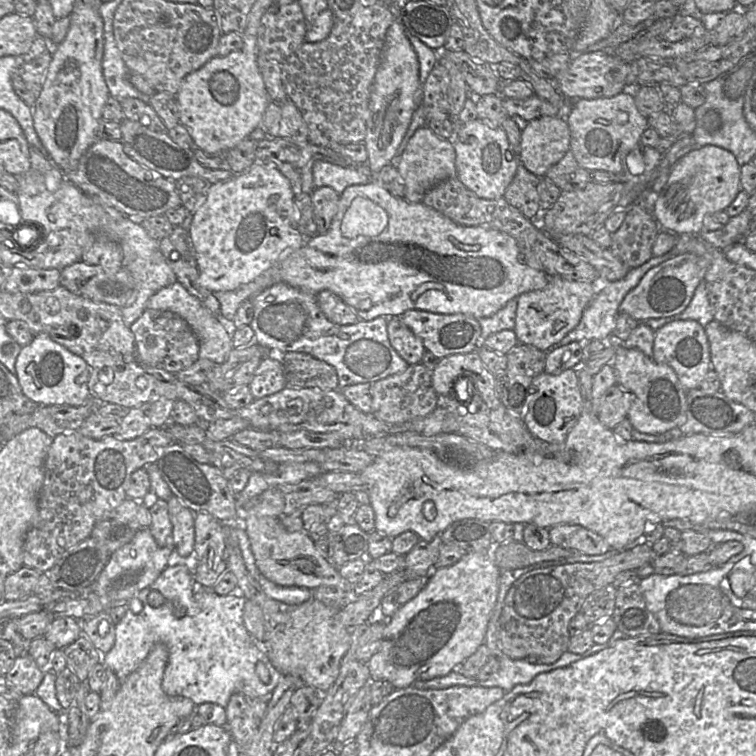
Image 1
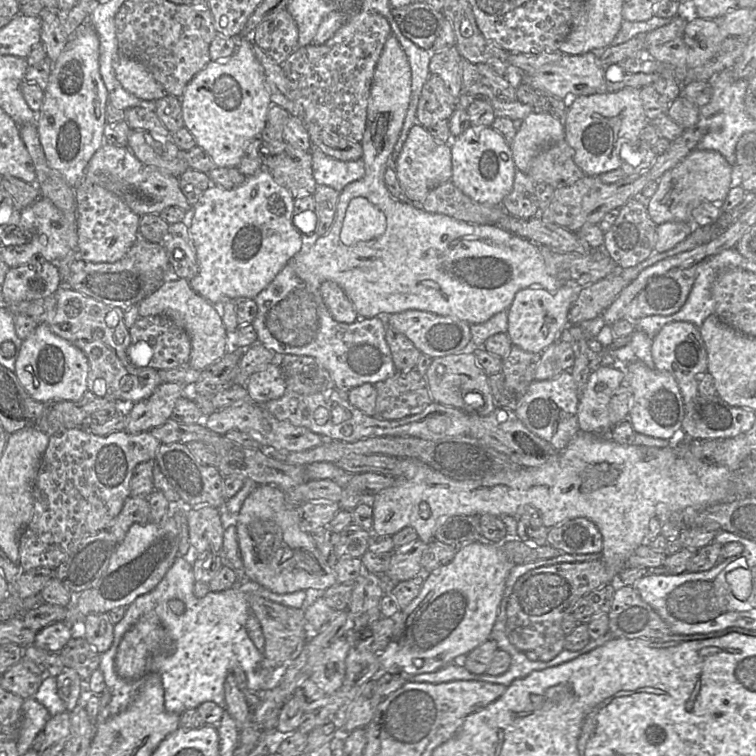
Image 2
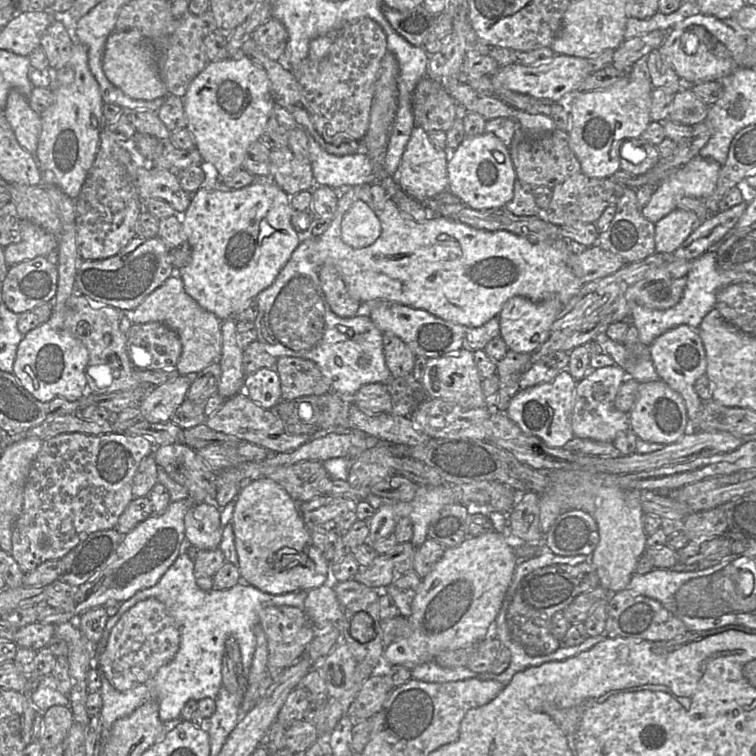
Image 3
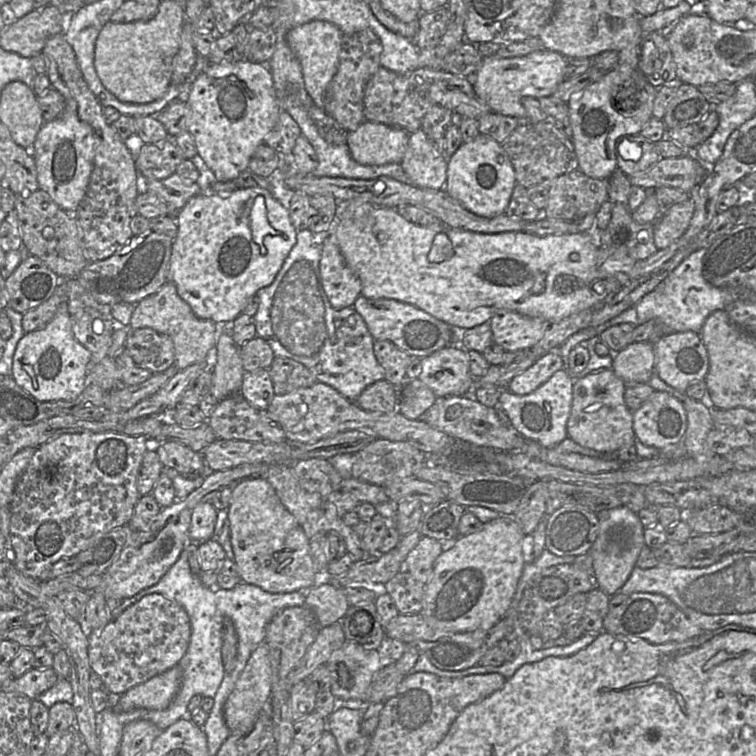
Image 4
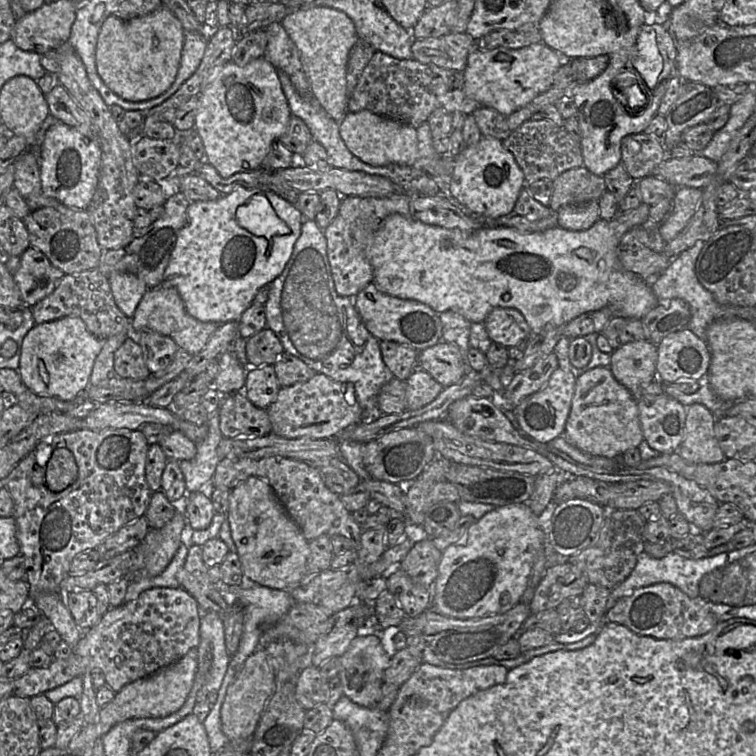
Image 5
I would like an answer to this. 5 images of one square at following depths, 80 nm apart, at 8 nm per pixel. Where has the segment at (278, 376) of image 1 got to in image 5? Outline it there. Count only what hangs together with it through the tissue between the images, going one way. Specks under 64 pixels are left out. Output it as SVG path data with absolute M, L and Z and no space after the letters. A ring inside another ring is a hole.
M273 365L247 370L243 392L256 407L266 409L275 399L279 389Z

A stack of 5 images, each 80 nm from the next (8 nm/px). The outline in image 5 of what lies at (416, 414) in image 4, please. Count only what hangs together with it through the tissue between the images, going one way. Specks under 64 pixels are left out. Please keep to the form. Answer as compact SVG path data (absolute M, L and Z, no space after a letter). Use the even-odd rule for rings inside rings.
M425 370L412 373L406 380L406 410L417 410L431 403L443 390Z

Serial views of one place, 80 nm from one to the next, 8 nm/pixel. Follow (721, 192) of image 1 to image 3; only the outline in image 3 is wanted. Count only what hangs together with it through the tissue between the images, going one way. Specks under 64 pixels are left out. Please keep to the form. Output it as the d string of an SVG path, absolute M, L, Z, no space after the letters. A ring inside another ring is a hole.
M694 157L655 187L655 191L651 195L650 200L641 208L642 215L655 224L676 209L678 207L678 201L682 197L709 197L716 188L721 167L722 165L712 158Z

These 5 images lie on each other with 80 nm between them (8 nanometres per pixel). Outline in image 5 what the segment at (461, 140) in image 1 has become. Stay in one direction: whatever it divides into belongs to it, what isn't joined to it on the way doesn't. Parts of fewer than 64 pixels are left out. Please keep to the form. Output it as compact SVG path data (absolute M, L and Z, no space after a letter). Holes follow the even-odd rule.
M482 137L476 145L466 146L454 157L447 195L472 215L494 221L512 212L525 185L522 170L503 142L493 137Z

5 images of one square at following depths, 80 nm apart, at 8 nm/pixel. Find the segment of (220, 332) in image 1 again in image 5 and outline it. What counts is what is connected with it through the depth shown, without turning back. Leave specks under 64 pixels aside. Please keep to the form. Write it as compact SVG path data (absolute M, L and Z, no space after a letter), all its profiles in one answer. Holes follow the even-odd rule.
M173 287L148 289L131 318L133 333L154 331L170 337L180 349L185 350L192 356L198 354L205 347L218 326L212 322L201 322L190 316L186 312L177 290Z

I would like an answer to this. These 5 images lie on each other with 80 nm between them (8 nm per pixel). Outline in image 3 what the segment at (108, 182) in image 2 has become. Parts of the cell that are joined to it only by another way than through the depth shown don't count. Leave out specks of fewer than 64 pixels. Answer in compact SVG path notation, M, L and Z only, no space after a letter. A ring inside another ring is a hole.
M131 161L128 173L141 201L164 200L174 208L177 215L182 215L189 207L192 195L182 189L178 172L162 168L137 167Z

